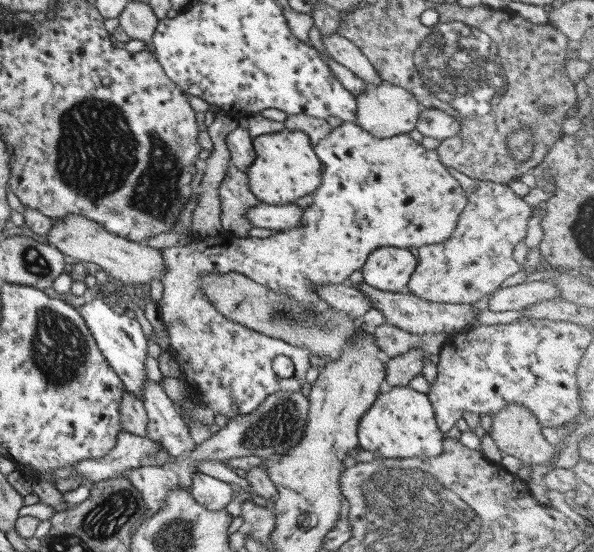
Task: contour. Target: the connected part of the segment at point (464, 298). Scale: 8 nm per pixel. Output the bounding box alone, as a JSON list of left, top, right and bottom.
[405,179,532,305]

